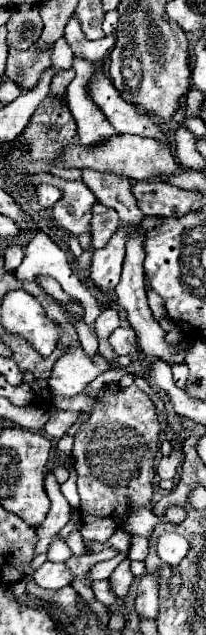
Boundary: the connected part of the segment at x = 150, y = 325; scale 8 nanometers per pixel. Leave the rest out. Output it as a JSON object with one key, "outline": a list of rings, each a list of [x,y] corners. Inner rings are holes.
{"outline":[[[132,229],[132,235],[128,239],[128,245],[126,245],[126,257],[124,257],[124,269],[122,269],[122,279],[116,287],[116,297],[118,297],[118,305],[126,309],[128,313],[128,323],[130,327],[134,329],[136,337],[138,337],[138,343],[142,347],[142,351],[146,355],[152,355],[152,357],[158,357],[166,363],[176,363],[176,361],[184,361],[184,355],[176,355],[172,353],[170,345],[164,341],[164,331],[162,327],[158,325],[158,321],[152,317],[152,311],[146,303],[146,291],[144,291],[144,269],[142,269],[142,261],[144,261],[144,249],[142,249],[142,239],[144,235],[138,235],[136,229]]]}

